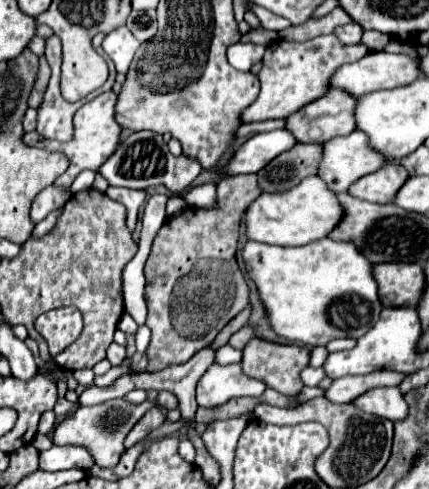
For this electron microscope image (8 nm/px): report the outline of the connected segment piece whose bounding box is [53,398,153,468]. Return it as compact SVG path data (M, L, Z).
M122 398L109 400L97 406L79 406L75 410L75 414L67 416L65 420L61 420L55 428L53 434L53 444L65 446L65 444L83 444L91 450L95 464L103 466L103 468L115 468L117 462L121 460L125 446L123 440L129 434L129 430L137 424L137 420L149 410L153 408L151 402L141 402L141 404L127 404Z

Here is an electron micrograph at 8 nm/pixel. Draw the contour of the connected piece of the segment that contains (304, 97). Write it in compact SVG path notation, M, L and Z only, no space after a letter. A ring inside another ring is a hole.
M317 36L307 42L287 42L287 40L275 40L267 46L263 56L263 68L259 72L261 92L257 100L247 106L247 110L241 114L243 122L259 122L259 120L271 120L271 118L289 118L289 114L301 110L301 106L307 106L315 98L321 98L329 90L329 78L333 76L333 70L337 66L357 62L357 58L365 58L371 50L359 42L353 46L345 46L329 36Z

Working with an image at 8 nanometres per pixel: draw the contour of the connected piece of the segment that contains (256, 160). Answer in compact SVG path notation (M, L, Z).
M273 130L273 132L255 134L235 152L231 164L227 166L227 174L235 176L235 174L259 172L275 156L293 148L295 144L297 144L297 140L291 138L291 134L287 134L287 130Z

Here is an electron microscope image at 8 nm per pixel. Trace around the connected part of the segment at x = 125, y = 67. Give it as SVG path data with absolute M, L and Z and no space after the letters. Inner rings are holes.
M125 26L109 32L107 38L103 40L105 54L113 60L117 72L121 72L121 74L129 72L129 66L131 66L133 56L139 46L141 46L141 42L137 42L137 38L133 38L133 34Z

